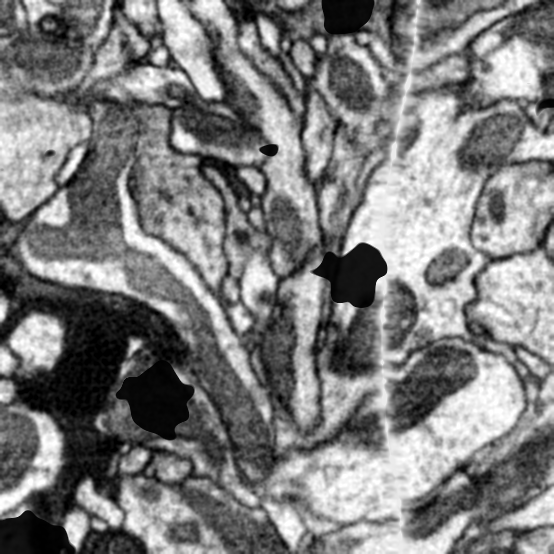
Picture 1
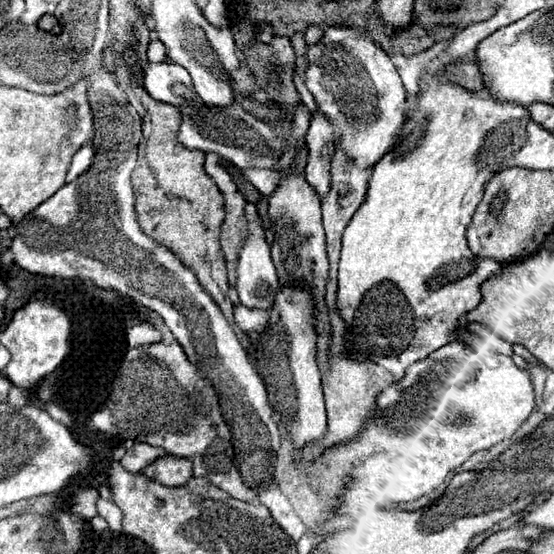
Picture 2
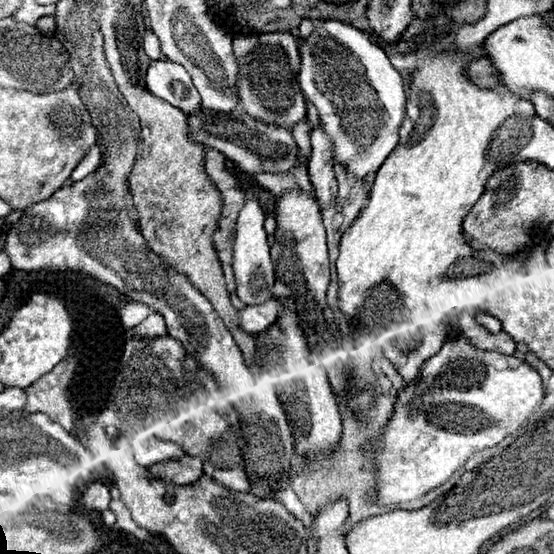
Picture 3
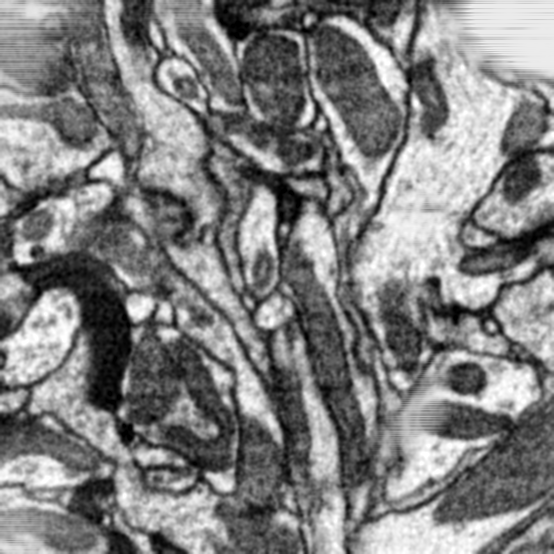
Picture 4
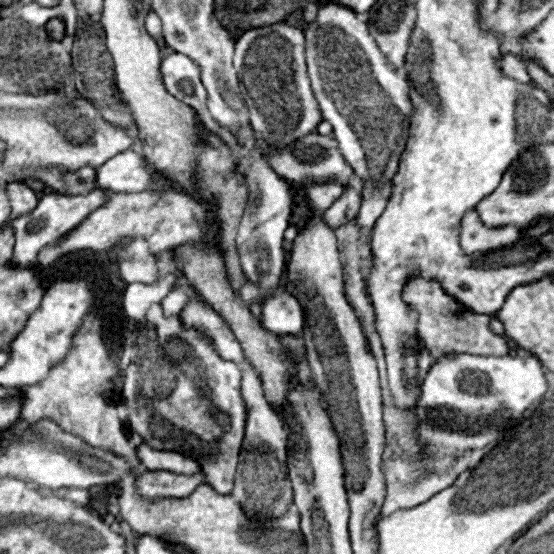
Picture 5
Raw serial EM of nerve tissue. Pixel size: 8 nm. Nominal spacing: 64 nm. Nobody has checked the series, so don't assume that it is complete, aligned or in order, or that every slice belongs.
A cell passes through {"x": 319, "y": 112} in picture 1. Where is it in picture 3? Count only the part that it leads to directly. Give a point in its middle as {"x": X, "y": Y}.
{"x": 321, "y": 170}

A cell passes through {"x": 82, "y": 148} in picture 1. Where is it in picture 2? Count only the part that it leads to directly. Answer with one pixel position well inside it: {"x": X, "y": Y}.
{"x": 84, "y": 159}

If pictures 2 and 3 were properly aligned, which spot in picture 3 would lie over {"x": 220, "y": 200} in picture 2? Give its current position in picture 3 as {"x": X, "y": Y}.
{"x": 216, "y": 199}

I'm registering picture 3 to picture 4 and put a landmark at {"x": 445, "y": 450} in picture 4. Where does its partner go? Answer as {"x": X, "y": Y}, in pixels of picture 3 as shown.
{"x": 451, "y": 448}

